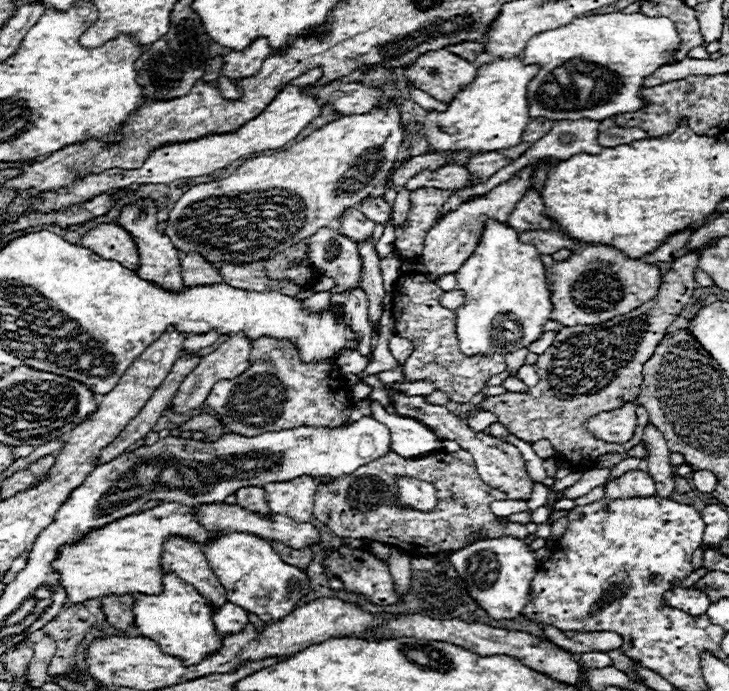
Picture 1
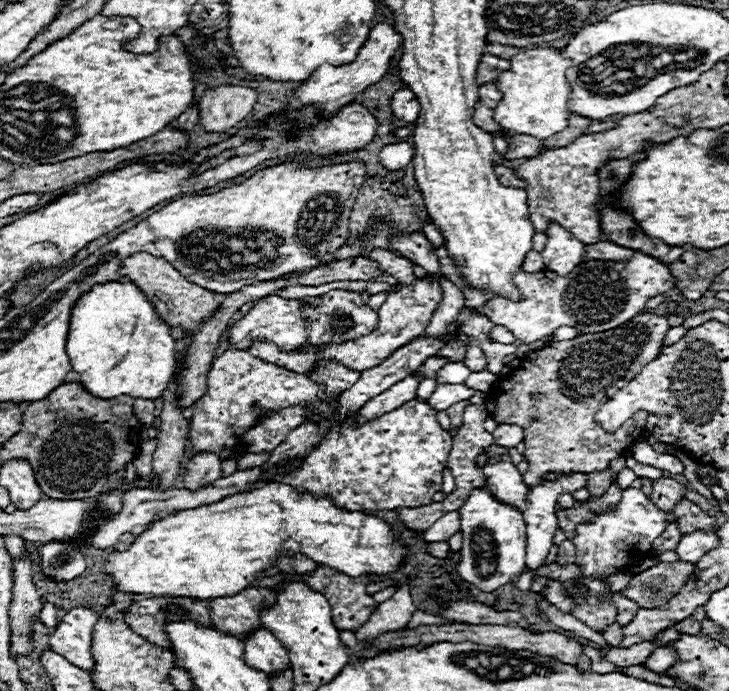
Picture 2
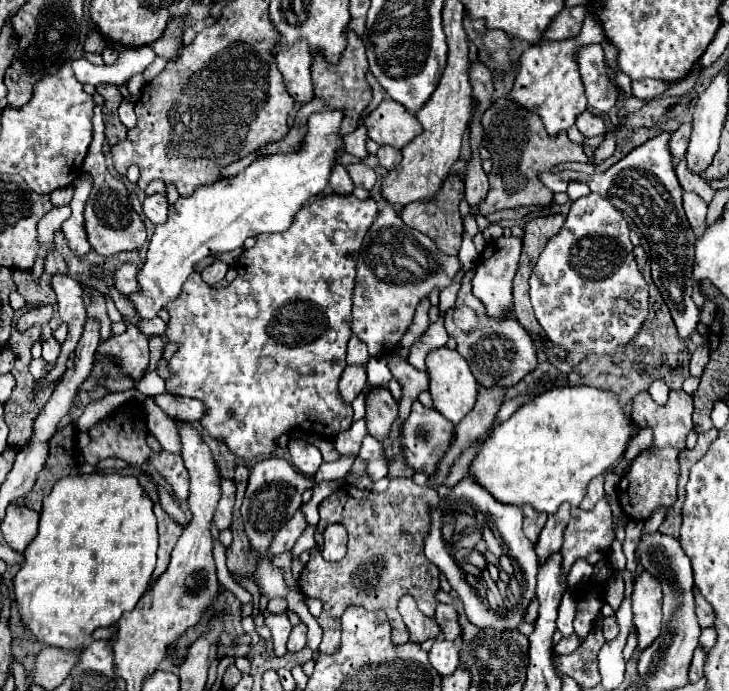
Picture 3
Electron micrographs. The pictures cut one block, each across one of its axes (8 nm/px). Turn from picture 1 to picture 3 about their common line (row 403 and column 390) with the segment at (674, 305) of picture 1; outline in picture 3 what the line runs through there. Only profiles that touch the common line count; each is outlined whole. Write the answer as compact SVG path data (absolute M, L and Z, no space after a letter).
M394 478L390 480L390 486L382 494L374 494L368 490L358 490L352 484L340 484L334 494L330 494L322 504L320 504L320 520L334 520L346 526L350 542L348 542L348 552L340 562L328 562L320 556L320 552L312 550L310 562L300 574L300 592L312 598L320 598L324 608L318 618L318 624L324 630L324 638L320 644L322 654L332 654L338 648L340 642L340 616L350 604L364 606L368 610L384 610L390 624L392 624L392 642L394 644L406 644L410 640L408 628L402 622L402 616L396 610L398 600L404 594L410 594L420 610L426 616L434 616L436 608L436 598L434 592L438 590L438 574L440 570L426 560L426 554L422 552L422 544L426 538L426 532L430 532L430 512L440 504L438 492L432 490L430 486L416 486L412 478Z

